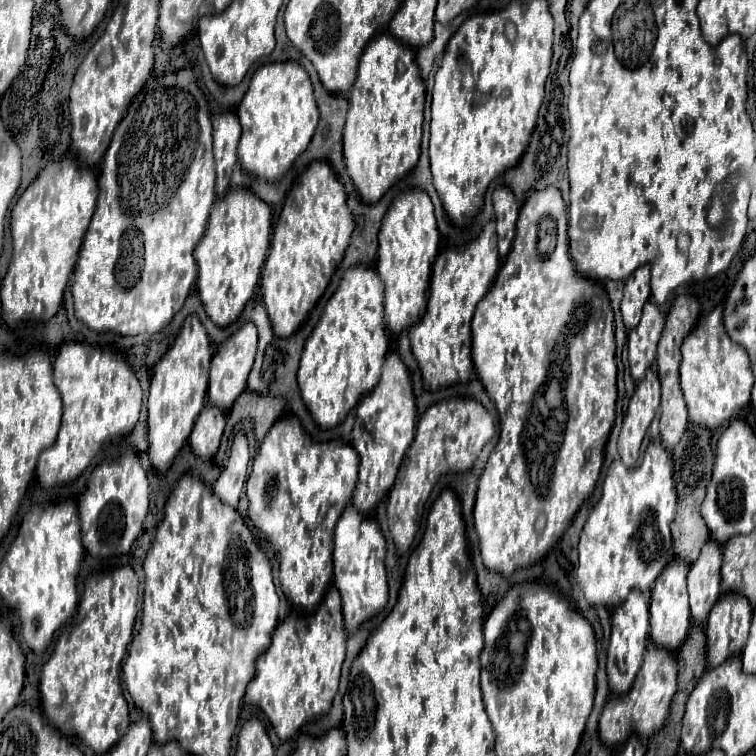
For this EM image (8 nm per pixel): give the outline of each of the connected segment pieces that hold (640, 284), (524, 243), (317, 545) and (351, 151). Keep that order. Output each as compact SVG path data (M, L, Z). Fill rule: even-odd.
M641 265L627 281L625 281L625 293L621 301L621 317L623 325L627 329L635 329L641 321L641 309L645 301L651 297L651 287L649 287L649 275L651 265Z
M547 187L543 191L535 191L527 197L525 205L521 207L519 213L519 225L517 225L517 235L515 235L515 245L507 259L503 261L497 279L491 287L491 291L479 301L475 315L473 315L473 345L471 345L471 357L475 371L487 391L487 395L493 399L499 411L499 421L501 421L501 431L499 431L499 441L489 455L489 461L485 465L485 471L479 479L479 491L477 491L477 501L475 501L475 531L479 537L479 549L481 549L481 559L483 565L489 571L495 571L503 577L509 577L517 569L525 569L537 561L541 561L563 537L567 527L571 525L575 513L583 505L583 501L591 495L595 489L595 483L601 473L603 465L603 451L605 443L609 439L609 431L615 421L615 399L617 399L617 365L615 365L615 323L613 323L613 311L607 299L605 289L595 283L595 281L583 281L575 273L575 265L571 265L569 249L567 249L567 207L561 197L561 191L557 187Z
M297 417L279 419L263 439L253 469L247 481L249 497L249 519L259 529L265 541L269 541L279 557L279 579L281 589L291 599L295 609L311 613L323 601L325 589L333 579L333 529L343 509L351 503L359 473L359 457L355 449L343 441L315 443L301 427Z
M383 33L369 41L361 61L357 81L351 89L349 97L349 113L343 131L343 157L347 165L347 173L359 191L363 203L377 203L383 193L401 177L413 171L421 155L421 127L423 127L423 103L425 103L425 85L419 75L419 67L415 63L415 53L407 49L401 41L395 41L389 33ZM397 61L407 65L403 75L397 75Z

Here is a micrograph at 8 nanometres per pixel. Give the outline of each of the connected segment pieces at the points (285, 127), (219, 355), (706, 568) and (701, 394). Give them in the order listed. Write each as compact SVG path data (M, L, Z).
M295 61L263 65L255 71L245 97L237 107L237 117L243 127L239 141L241 169L261 181L279 181L293 161L307 149L319 121L307 71Z
M245 323L243 327L239 327L237 333L233 333L225 343L219 345L217 353L213 355L213 365L211 365L211 381L209 381L209 391L207 391L207 401L223 411L229 411L231 405L235 403L235 399L245 391L247 387L247 375L253 367L253 359L255 359L255 351L257 351L257 333L255 333L255 325Z
M709 539L695 565L691 565L687 577L691 617L699 623L707 621L709 611L721 597L719 569L721 569L721 547L717 545L717 541Z
M715 307L709 315L699 319L699 325L687 335L687 341L683 341L683 361L681 361L681 389L687 401L689 409L689 421L697 423L701 427L707 427L709 431L715 431L723 423L727 423L735 411L743 409L751 399L751 387L753 387L753 371L749 369L751 361L743 345L731 341L723 327L723 307Z

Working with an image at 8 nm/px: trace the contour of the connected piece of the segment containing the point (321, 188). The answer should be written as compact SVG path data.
M313 161L309 169L297 179L297 183L291 187L285 205L281 209L281 215L273 229L273 239L269 247L269 257L261 275L261 297L263 305L267 309L267 315L271 319L271 327L277 337L291 337L297 327L307 319L309 311L315 307L319 297L325 293L331 275L335 273L337 265L343 259L343 253L349 245L351 231L353 231L353 215L345 203L345 187L335 177L333 169L325 161Z

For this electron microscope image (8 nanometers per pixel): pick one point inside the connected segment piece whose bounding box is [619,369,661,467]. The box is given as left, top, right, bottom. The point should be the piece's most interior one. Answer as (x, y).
(643, 405)

